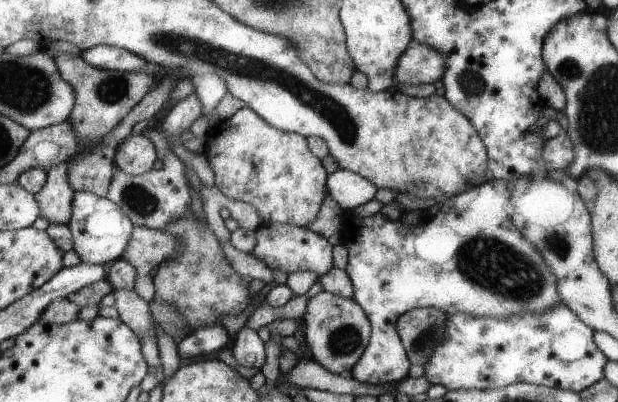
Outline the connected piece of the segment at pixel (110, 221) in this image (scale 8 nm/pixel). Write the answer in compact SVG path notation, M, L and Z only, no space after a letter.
M78 191L72 204L72 220L68 226L74 235L74 250L79 252L82 261L103 264L121 258L133 227L131 220L124 215L123 208L109 198L88 191Z

